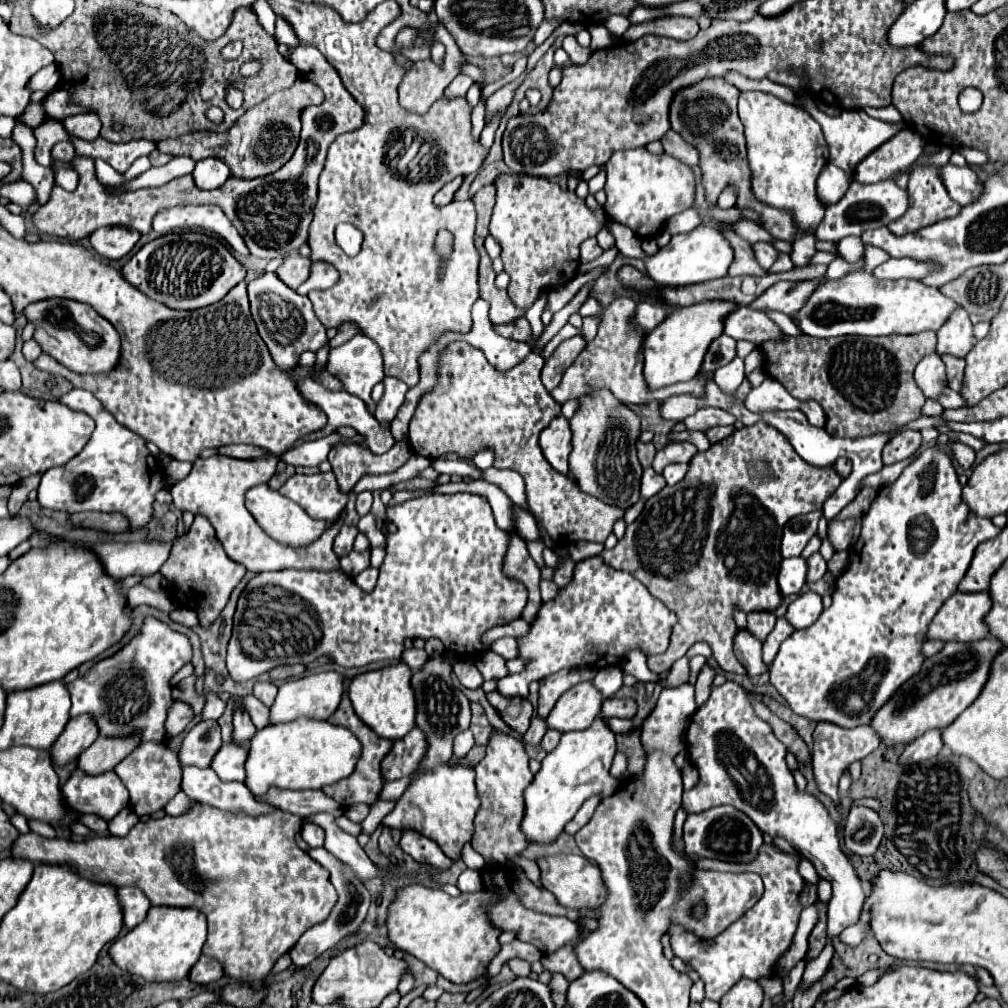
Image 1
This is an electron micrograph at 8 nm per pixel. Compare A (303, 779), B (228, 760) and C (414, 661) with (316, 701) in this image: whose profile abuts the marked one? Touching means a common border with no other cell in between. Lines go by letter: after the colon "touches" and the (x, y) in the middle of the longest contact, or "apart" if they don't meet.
A: touches (299, 717)
B: apart
C: apart

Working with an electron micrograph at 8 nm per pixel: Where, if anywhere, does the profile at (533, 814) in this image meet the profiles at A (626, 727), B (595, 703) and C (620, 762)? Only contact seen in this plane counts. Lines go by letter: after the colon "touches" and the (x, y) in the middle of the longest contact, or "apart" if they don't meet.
A: touches (610, 727)
B: touches (583, 729)
C: touches (610, 767)

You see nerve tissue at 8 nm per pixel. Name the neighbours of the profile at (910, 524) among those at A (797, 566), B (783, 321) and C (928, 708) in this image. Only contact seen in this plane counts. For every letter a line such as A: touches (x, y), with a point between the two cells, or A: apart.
A: apart
B: apart
C: touches (898, 690)

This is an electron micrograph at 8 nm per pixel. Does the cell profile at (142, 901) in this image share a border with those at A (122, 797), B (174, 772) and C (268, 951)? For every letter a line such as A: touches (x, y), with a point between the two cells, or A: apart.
A: apart
B: apart
C: touches (140, 889)

